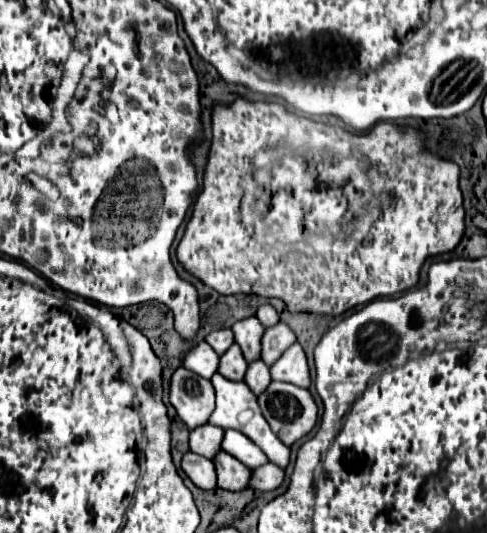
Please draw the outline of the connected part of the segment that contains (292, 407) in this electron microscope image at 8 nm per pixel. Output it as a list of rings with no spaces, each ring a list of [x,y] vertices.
[[[273,380],[267,386],[267,390],[257,396],[257,402],[259,402],[259,408],[261,408],[263,416],[265,416],[265,420],[269,422],[271,430],[275,432],[275,436],[281,442],[285,442],[287,446],[291,446],[299,438],[303,438],[305,434],[309,434],[313,430],[315,422],[317,422],[317,406],[313,402],[313,396],[305,388]]]

